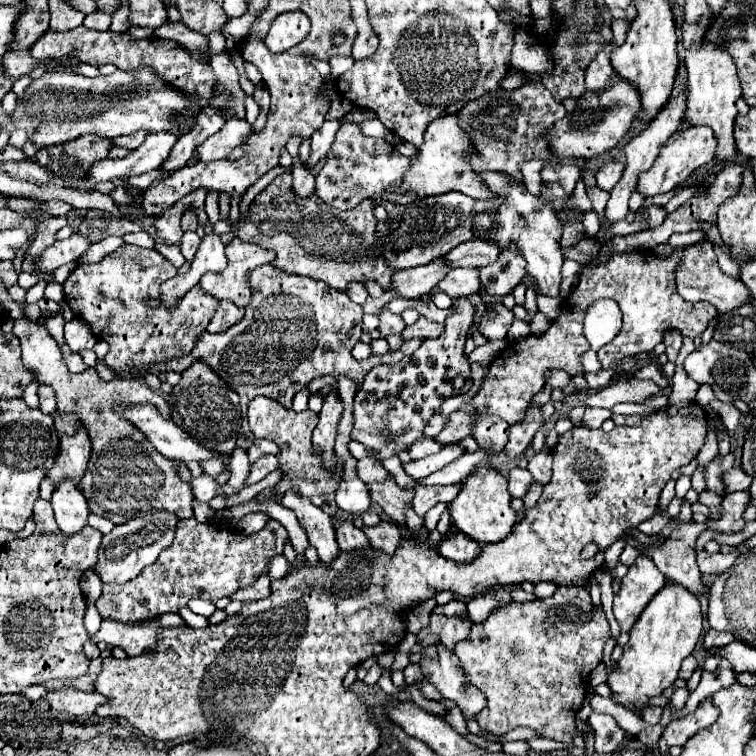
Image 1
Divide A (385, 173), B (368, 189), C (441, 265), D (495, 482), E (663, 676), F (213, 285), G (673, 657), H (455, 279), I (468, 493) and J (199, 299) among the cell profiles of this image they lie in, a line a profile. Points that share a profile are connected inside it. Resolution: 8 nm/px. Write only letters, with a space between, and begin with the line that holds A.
A B
C
D I
E G
F
H
J

